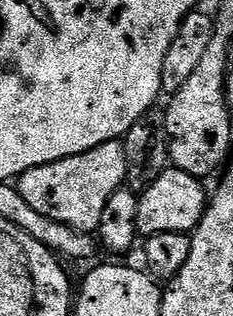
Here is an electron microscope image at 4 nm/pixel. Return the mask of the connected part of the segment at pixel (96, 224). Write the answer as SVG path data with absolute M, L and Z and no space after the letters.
M117 140L100 143L100 147L92 147L92 151L65 157L56 163L30 169L17 178L16 188L20 195L24 195L32 211L40 211L40 215L48 215L48 219L56 219L56 223L93 234L100 227L100 215L104 215L108 199L112 199L116 190L123 188L125 180L126 146Z

